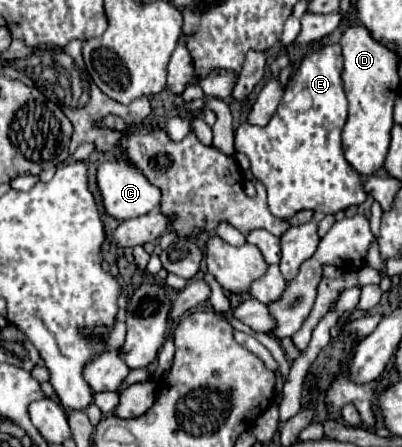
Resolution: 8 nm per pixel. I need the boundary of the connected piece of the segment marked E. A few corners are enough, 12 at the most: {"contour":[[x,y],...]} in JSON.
{"contour":[[340,45],[300,63],[266,127],[242,123],[236,151],[270,213],[312,221],[280,237],[292,281],[318,223],[366,201],[344,159]]}

